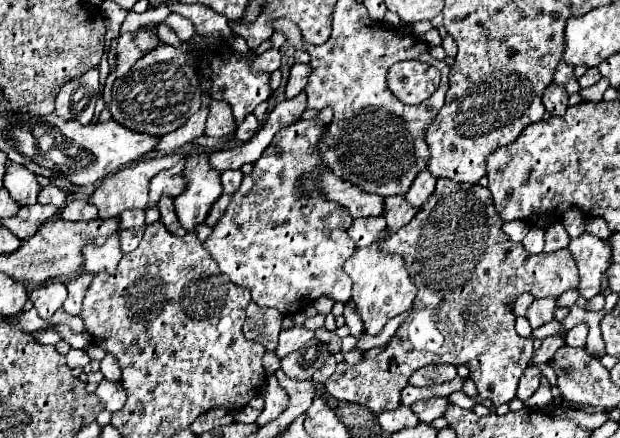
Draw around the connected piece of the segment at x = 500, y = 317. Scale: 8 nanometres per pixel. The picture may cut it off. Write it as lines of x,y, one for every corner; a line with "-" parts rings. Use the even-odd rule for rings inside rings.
438,179
434,193
420,207
414,219
384,241
384,251
394,251
406,257
408,271
412,271
412,279
416,279
418,295
412,315
400,325
388,347
372,361
358,365
338,363
334,375
324,385
326,391
340,401
364,405
378,415
400,405
400,393
416,369
430,363
450,363
470,367
470,379
476,383
484,401
490,401
494,407
512,401
516,397
518,379
530,365
534,351
532,339
520,337
514,331
514,313
508,309
508,301
514,301
526,291
536,299
558,297
564,291
578,287
578,271
568,249
532,255
522,247
522,243
510,241
504,235
502,225
502,219
494,211
490,189

